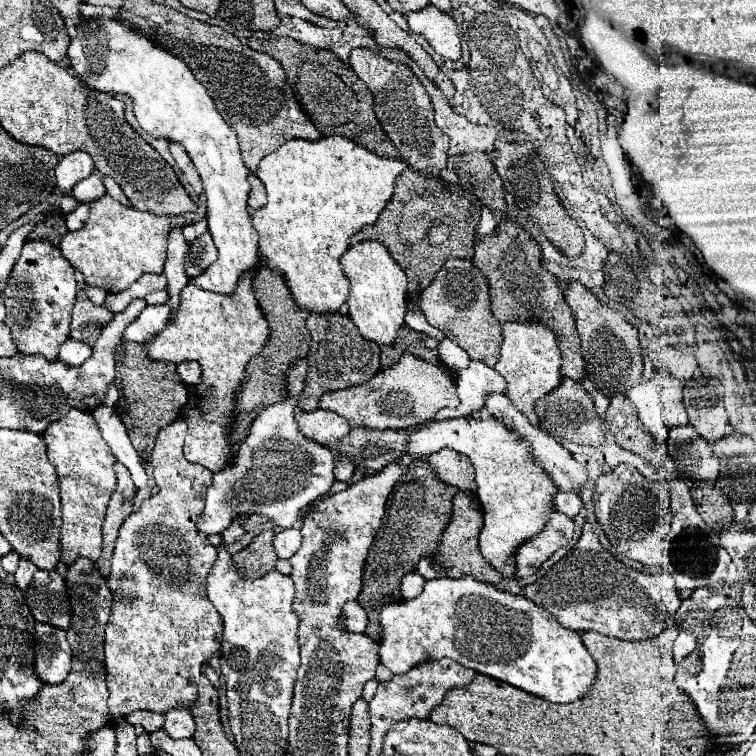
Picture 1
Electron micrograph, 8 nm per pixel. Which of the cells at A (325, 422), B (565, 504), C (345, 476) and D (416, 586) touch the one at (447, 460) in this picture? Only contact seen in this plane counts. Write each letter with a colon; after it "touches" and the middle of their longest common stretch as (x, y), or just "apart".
A: apart
B: apart
C: apart
D: apart

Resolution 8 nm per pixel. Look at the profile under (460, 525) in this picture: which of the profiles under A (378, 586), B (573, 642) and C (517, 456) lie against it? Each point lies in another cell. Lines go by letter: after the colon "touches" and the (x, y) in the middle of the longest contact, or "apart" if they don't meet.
A: touches (446, 524)
B: touches (472, 577)
C: touches (478, 540)

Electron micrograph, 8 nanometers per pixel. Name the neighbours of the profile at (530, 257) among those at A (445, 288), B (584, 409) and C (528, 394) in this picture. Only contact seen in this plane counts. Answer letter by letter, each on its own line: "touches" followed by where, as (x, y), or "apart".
A: touches (489, 290)
B: touches (572, 378)
C: touches (553, 332)

